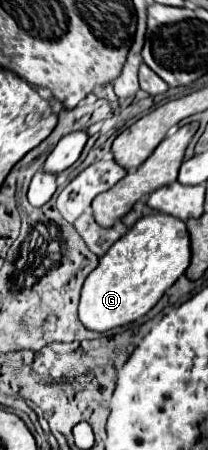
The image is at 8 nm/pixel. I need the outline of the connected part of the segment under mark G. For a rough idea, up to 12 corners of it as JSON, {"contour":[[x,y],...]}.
{"contour":[[139,219],[89,273],[79,321],[143,317],[189,267],[181,219]]}

